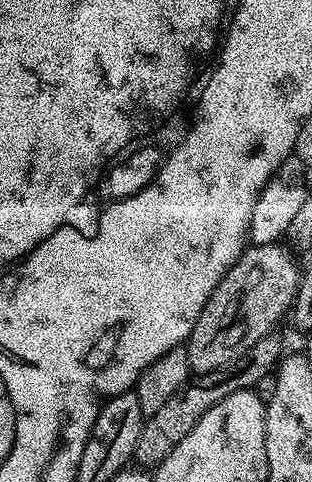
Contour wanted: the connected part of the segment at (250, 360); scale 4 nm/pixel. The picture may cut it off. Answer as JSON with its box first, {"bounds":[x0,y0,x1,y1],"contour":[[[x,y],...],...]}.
{"bounds":[133,336,283,466],"contour":[[[270,336],[261,338],[259,344],[252,346],[239,360],[223,368],[215,368],[206,374],[190,377],[185,386],[179,388],[179,392],[175,392],[175,396],[171,396],[171,400],[167,400],[163,408],[159,408],[159,412],[148,415],[142,421],[139,440],[135,444],[133,453],[134,459],[143,466],[148,466],[147,464],[156,466],[162,462],[175,448],[175,444],[179,444],[179,440],[183,440],[183,436],[187,436],[187,432],[191,432],[191,428],[199,424],[202,416],[211,408],[215,408],[215,404],[219,404],[219,400],[227,400],[227,396],[240,390],[256,388],[262,376],[274,373],[282,357],[283,349],[281,350],[280,340],[277,336]]]}

